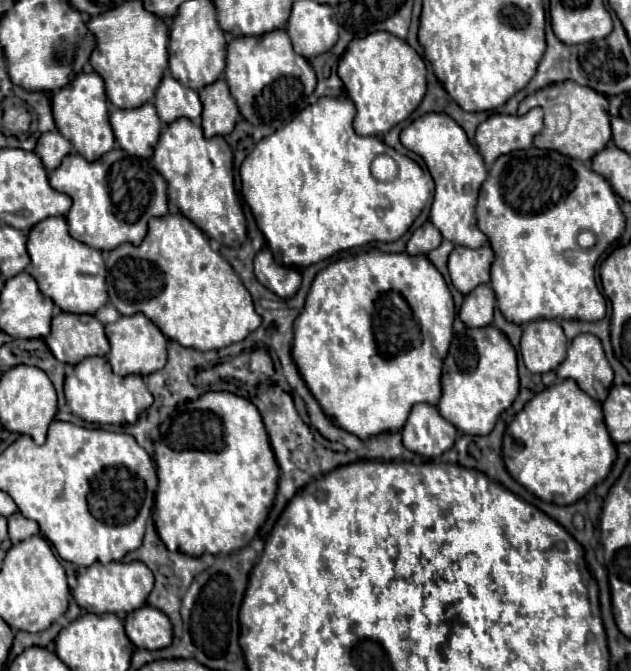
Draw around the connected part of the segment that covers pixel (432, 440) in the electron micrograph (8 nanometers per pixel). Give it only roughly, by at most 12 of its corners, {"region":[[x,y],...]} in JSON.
{"region":[[417,404],[401,436],[407,450],[437,458],[457,428],[435,406]]}

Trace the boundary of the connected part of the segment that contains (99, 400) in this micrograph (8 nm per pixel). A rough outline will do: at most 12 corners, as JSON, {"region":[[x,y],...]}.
{"region":[[99,356],[65,378],[89,424],[135,424],[153,404],[141,376],[119,378]]}

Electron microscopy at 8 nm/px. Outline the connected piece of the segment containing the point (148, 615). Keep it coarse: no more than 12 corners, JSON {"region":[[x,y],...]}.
{"region":[[153,606],[127,614],[125,632],[137,648],[167,648],[169,618]]}

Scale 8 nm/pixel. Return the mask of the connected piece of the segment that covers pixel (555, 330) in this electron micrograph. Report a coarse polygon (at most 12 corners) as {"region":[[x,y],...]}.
{"region":[[557,320],[523,326],[531,374],[557,370],[567,338]]}

